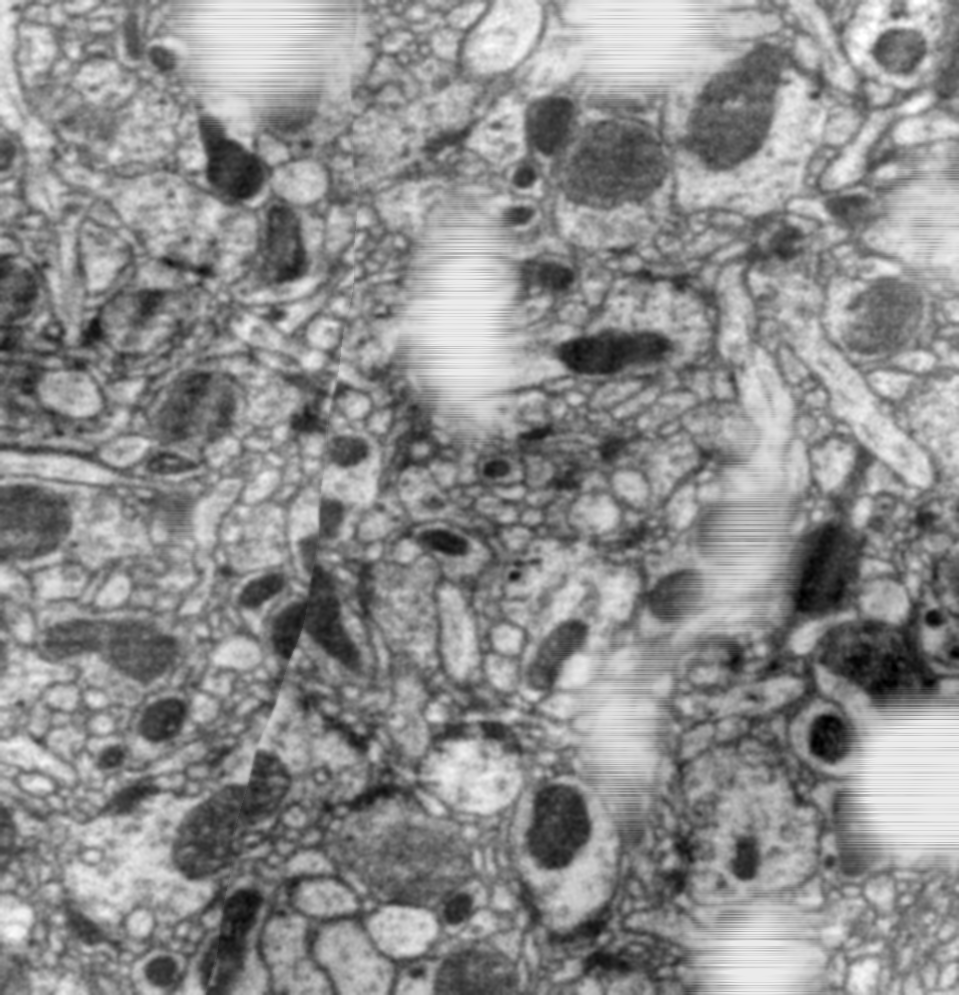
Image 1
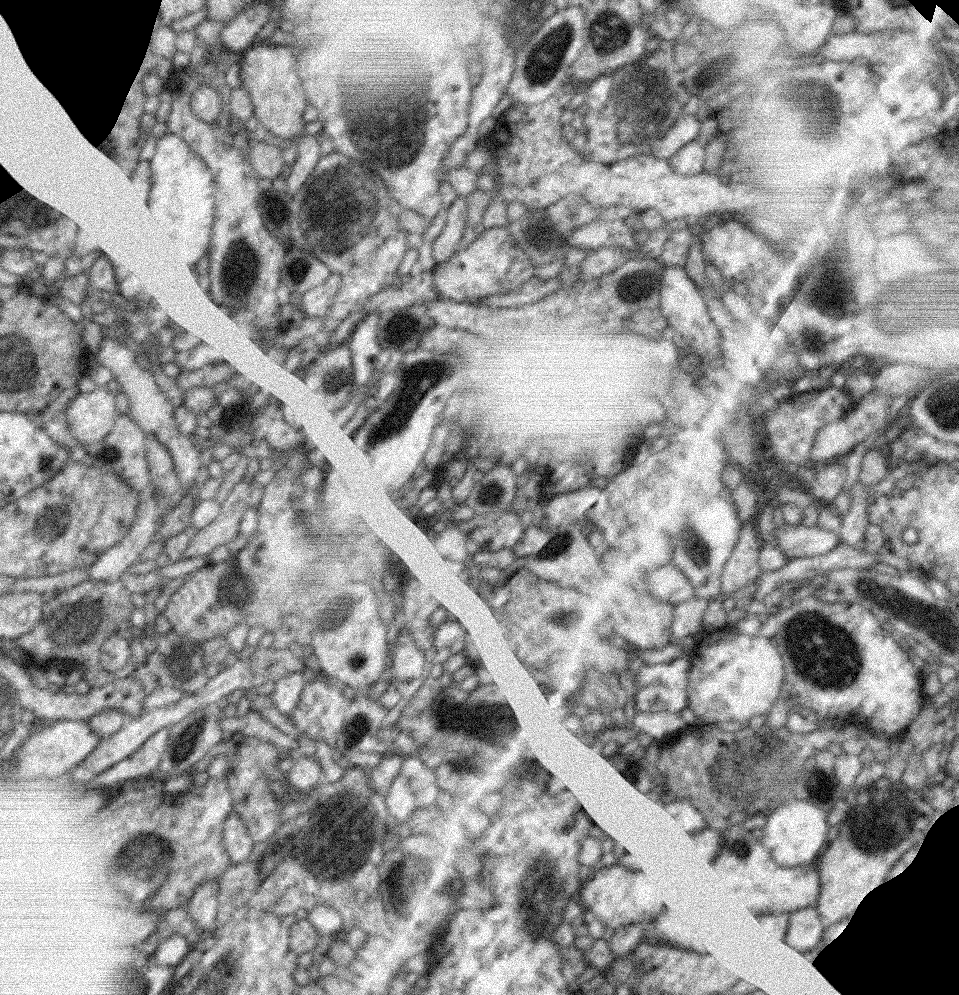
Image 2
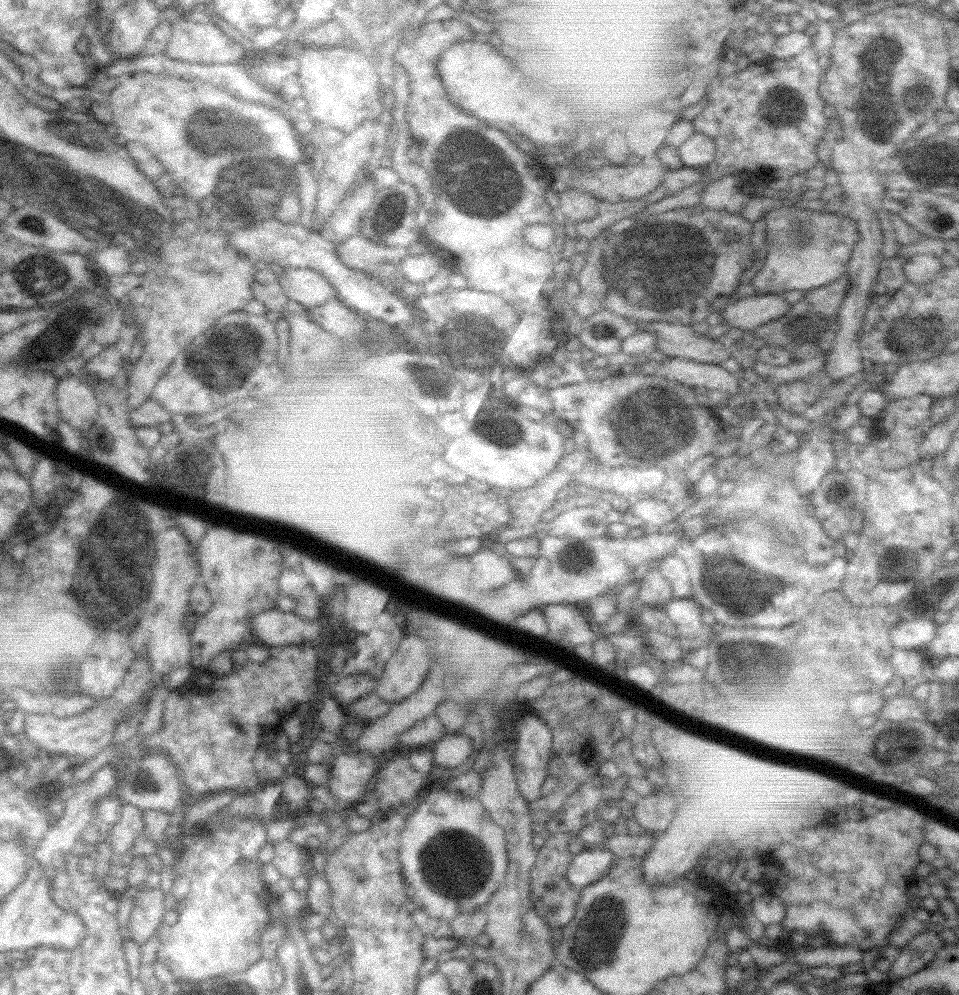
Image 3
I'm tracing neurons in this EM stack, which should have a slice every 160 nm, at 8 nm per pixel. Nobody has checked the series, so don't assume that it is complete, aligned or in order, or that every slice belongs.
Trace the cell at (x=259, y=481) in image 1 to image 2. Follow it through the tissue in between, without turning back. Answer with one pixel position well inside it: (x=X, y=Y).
(x=287, y=691)

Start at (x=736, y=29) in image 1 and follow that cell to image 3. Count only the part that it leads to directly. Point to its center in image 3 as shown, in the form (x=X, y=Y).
(x=193, y=43)

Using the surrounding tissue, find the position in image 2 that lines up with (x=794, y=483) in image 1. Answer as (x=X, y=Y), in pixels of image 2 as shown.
(x=694, y=289)

